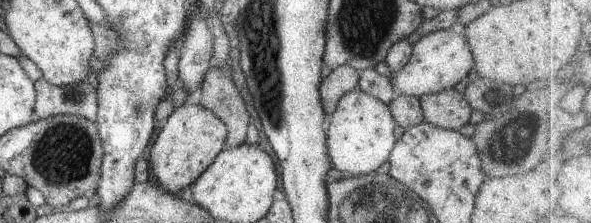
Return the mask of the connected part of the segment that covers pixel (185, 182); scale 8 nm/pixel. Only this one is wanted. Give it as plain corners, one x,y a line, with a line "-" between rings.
180,105
161,123
161,131
147,151
149,161
149,171
155,175
154,181
164,191
171,194
180,194
181,191
195,183
195,180
213,163
213,160
226,149
226,139
228,129
212,111
205,109
201,105

